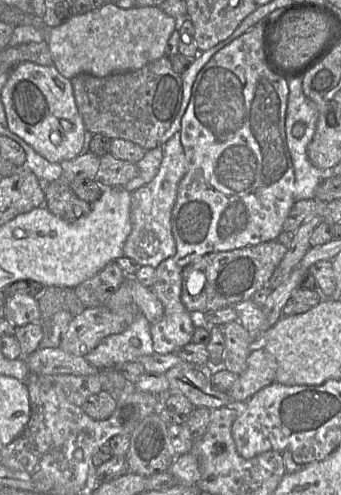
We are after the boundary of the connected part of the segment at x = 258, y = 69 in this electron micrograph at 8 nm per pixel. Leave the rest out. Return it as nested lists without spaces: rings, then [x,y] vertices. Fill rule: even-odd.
[[[269,19],[252,25],[220,49],[199,71],[193,83],[180,130],[187,172],[180,181],[171,219],[176,253],[156,267],[151,286],[164,307],[163,318],[151,324],[154,353],[176,353],[192,341],[196,326],[203,324],[200,315],[190,313],[181,301],[184,267],[208,253],[276,240],[294,205],[295,172],[285,129],[290,77],[278,71],[268,58],[265,37]]]

